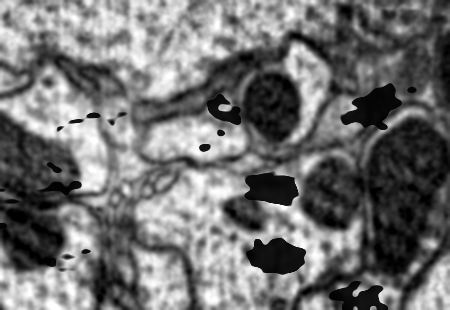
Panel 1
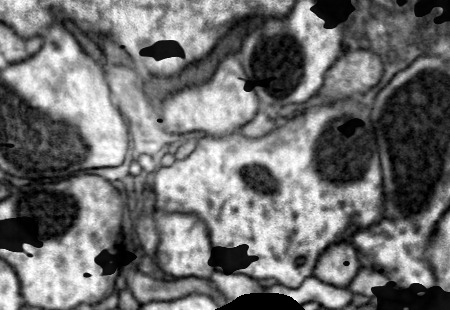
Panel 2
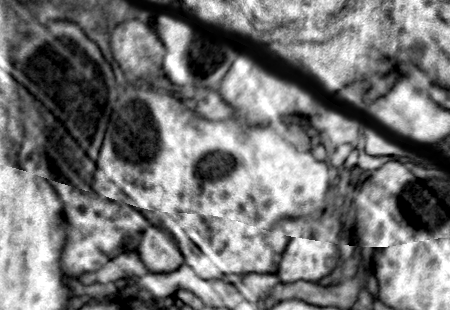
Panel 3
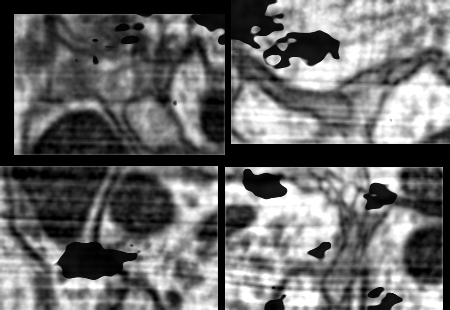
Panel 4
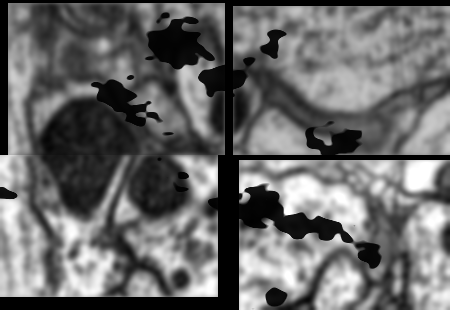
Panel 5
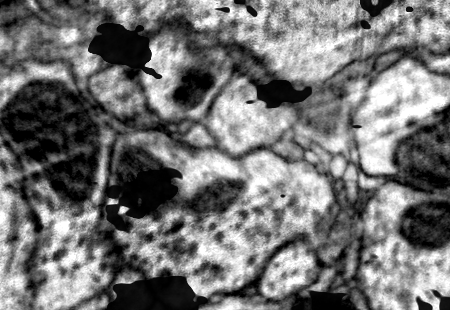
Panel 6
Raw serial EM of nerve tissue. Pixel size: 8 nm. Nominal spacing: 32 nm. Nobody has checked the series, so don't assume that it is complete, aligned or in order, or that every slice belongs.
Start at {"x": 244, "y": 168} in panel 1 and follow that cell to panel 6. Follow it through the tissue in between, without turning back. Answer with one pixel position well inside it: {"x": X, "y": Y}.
{"x": 199, "y": 138}

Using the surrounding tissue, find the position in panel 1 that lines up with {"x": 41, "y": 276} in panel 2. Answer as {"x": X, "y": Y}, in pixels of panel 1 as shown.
{"x": 22, "y": 305}

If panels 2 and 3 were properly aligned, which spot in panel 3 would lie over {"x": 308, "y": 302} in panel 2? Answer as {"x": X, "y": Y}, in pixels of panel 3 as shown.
{"x": 187, "y": 292}

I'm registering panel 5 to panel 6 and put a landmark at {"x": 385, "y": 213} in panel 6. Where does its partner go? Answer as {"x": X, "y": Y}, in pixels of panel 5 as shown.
{"x": 426, "y": 229}

